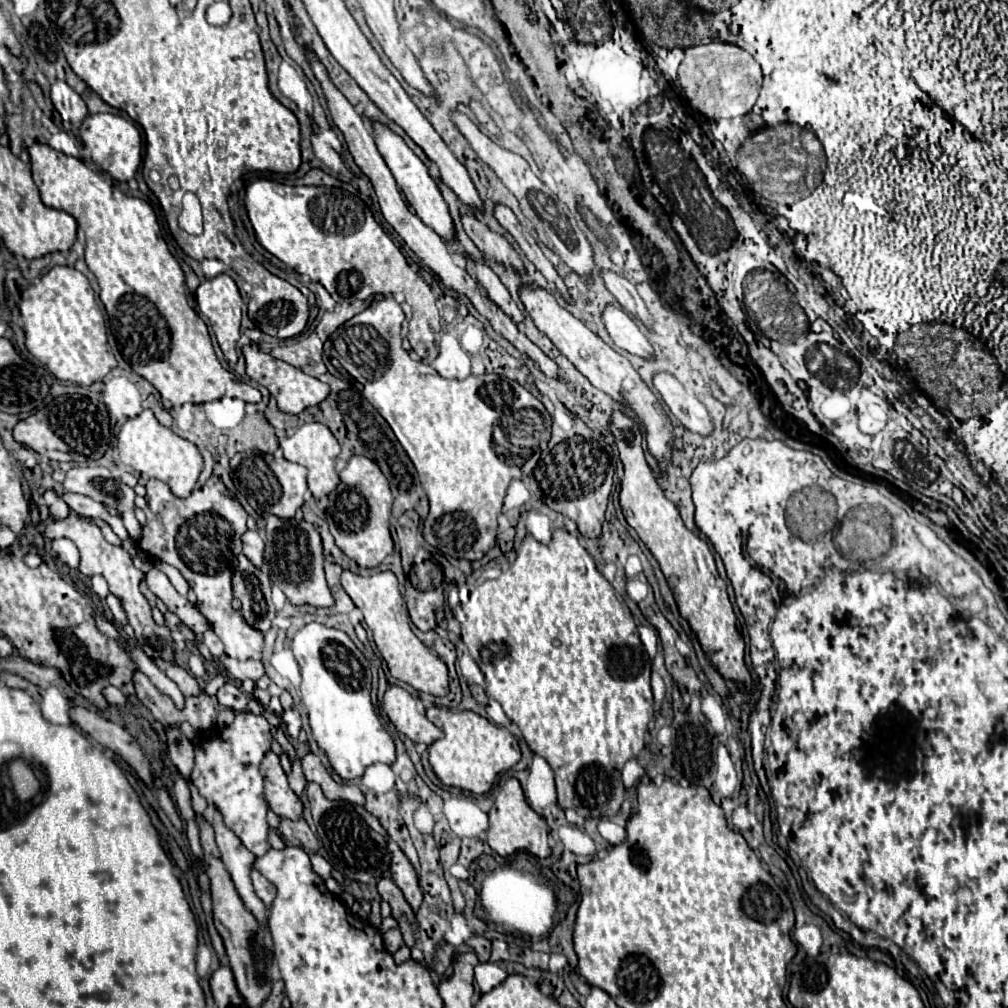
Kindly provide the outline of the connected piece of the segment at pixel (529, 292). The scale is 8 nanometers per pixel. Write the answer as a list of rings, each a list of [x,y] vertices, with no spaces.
[[[521,286],[519,288],[519,298],[525,306],[525,310],[529,312],[529,316],[533,318],[535,326],[539,328],[539,332],[543,332],[553,344],[555,348],[567,356],[573,366],[599,390],[607,392],[613,400],[617,402],[625,402],[629,404],[637,416],[643,418],[643,424],[647,428],[647,446],[651,450],[651,454],[655,454],[655,458],[661,462],[661,466],[667,466],[671,460],[671,438],[673,438],[673,426],[667,418],[667,414],[663,412],[661,402],[657,400],[657,396],[649,390],[649,386],[641,380],[641,376],[637,374],[637,370],[631,366],[631,362],[621,356],[619,352],[615,352],[609,344],[605,344],[597,334],[593,334],[579,318],[575,318],[569,310],[561,308],[557,304],[557,300],[553,298],[553,294],[549,294],[547,290],[539,288],[539,286]]]

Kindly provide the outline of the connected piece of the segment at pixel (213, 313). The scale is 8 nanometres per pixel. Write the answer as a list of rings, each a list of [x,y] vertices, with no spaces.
[[[219,274],[205,280],[195,292],[201,314],[211,322],[211,330],[223,350],[225,360],[233,366],[238,361],[236,349],[241,324],[243,300],[231,276]]]

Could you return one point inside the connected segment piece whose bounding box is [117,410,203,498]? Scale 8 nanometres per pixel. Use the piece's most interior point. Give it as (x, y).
(145, 445)

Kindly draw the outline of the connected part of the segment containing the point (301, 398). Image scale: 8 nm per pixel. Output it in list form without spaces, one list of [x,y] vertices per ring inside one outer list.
[[[255,344],[245,345],[241,351],[245,358],[247,376],[251,380],[255,380],[257,384],[265,386],[271,392],[271,396],[277,398],[279,410],[283,410],[287,414],[299,414],[305,408],[315,406],[315,404],[319,404],[327,398],[329,386],[325,382],[305,374],[303,370],[299,370],[299,368],[295,368],[295,366],[283,362],[283,360],[277,360],[277,358],[265,354]]]

